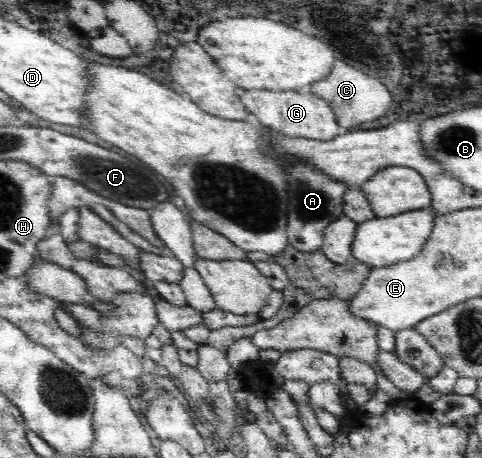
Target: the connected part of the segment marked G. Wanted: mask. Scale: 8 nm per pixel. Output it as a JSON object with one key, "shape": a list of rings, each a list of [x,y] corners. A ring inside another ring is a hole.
{"shape":[[[245,90],[240,100],[250,114],[256,115],[262,125],[285,135],[322,142],[328,142],[339,135],[337,133],[339,125],[332,107],[309,90]]]}

